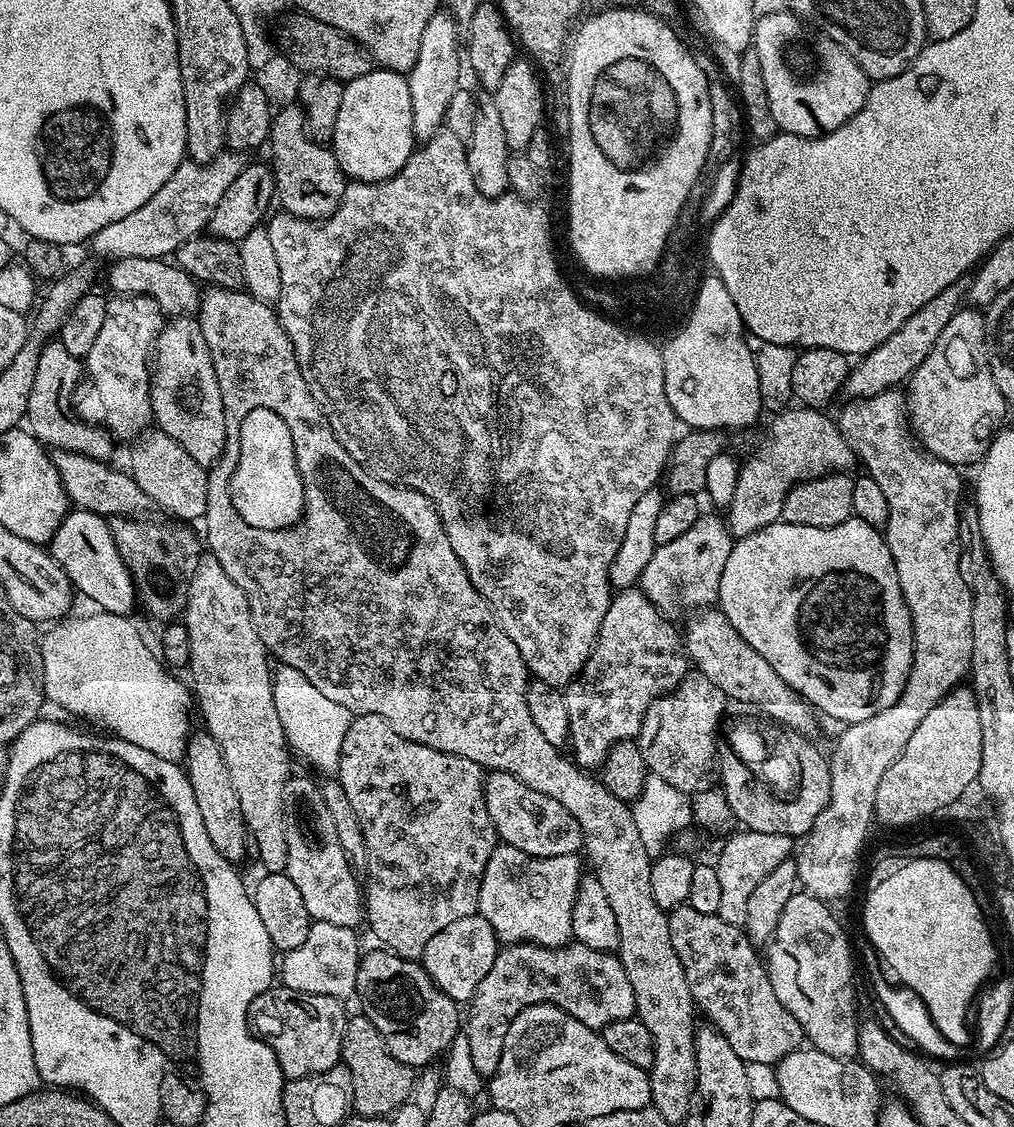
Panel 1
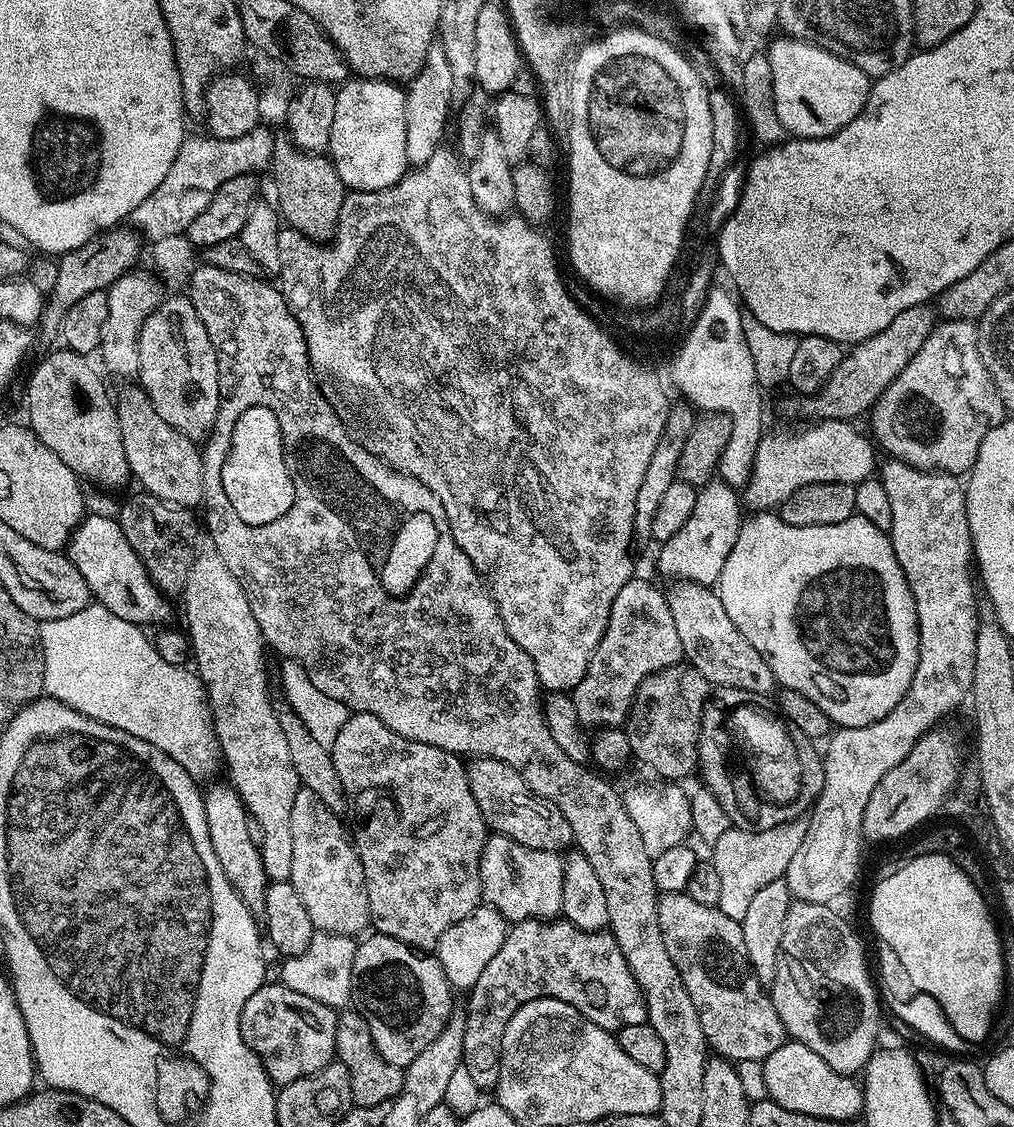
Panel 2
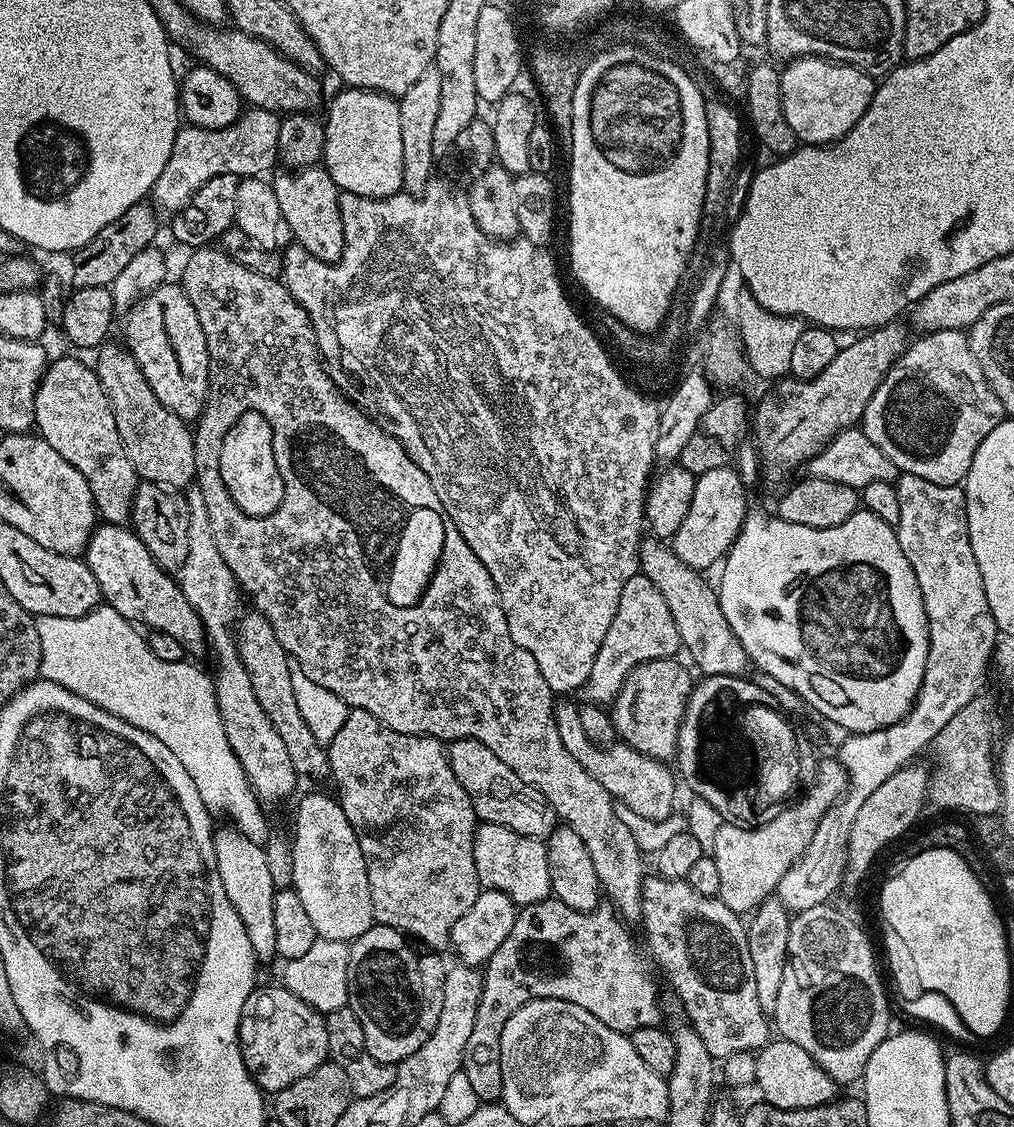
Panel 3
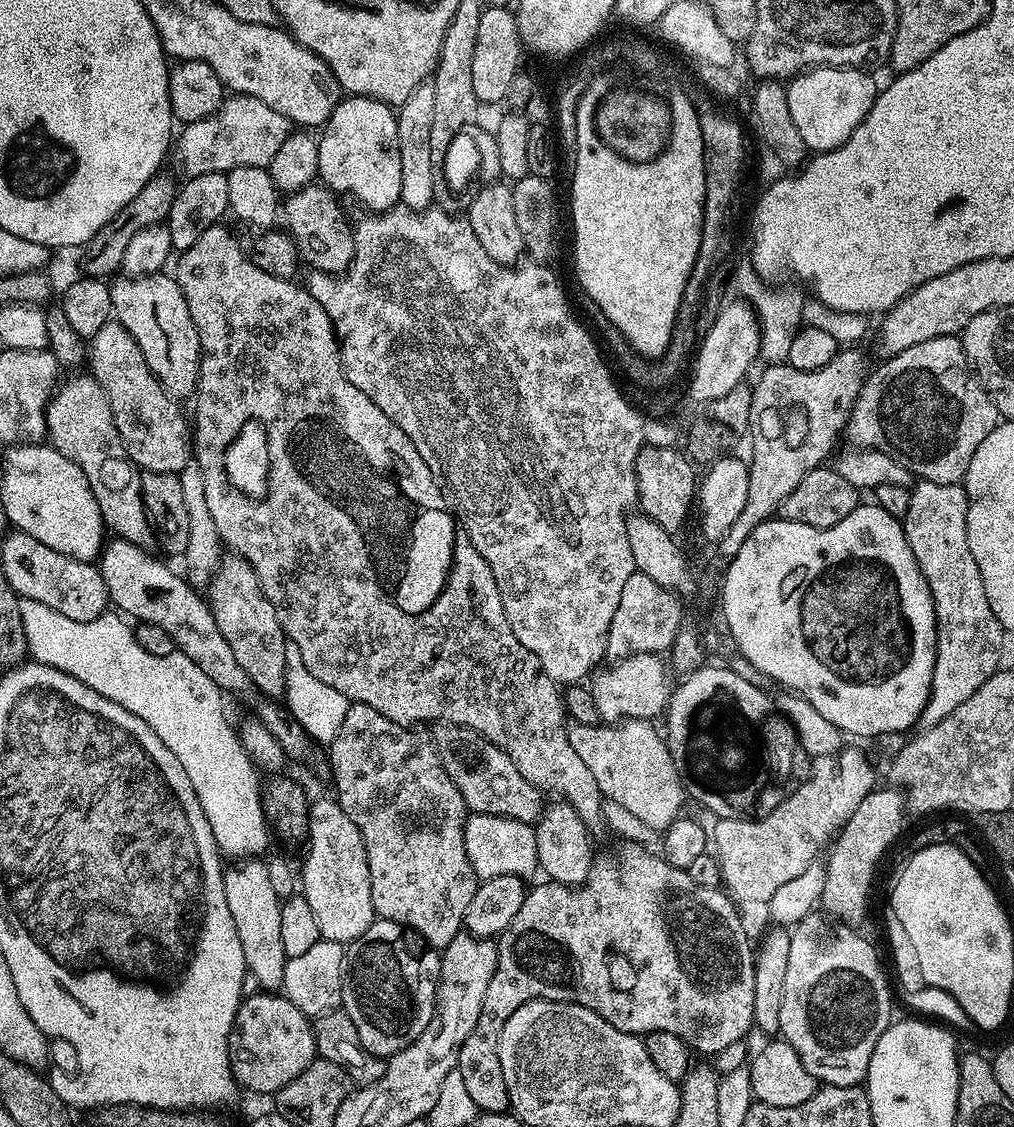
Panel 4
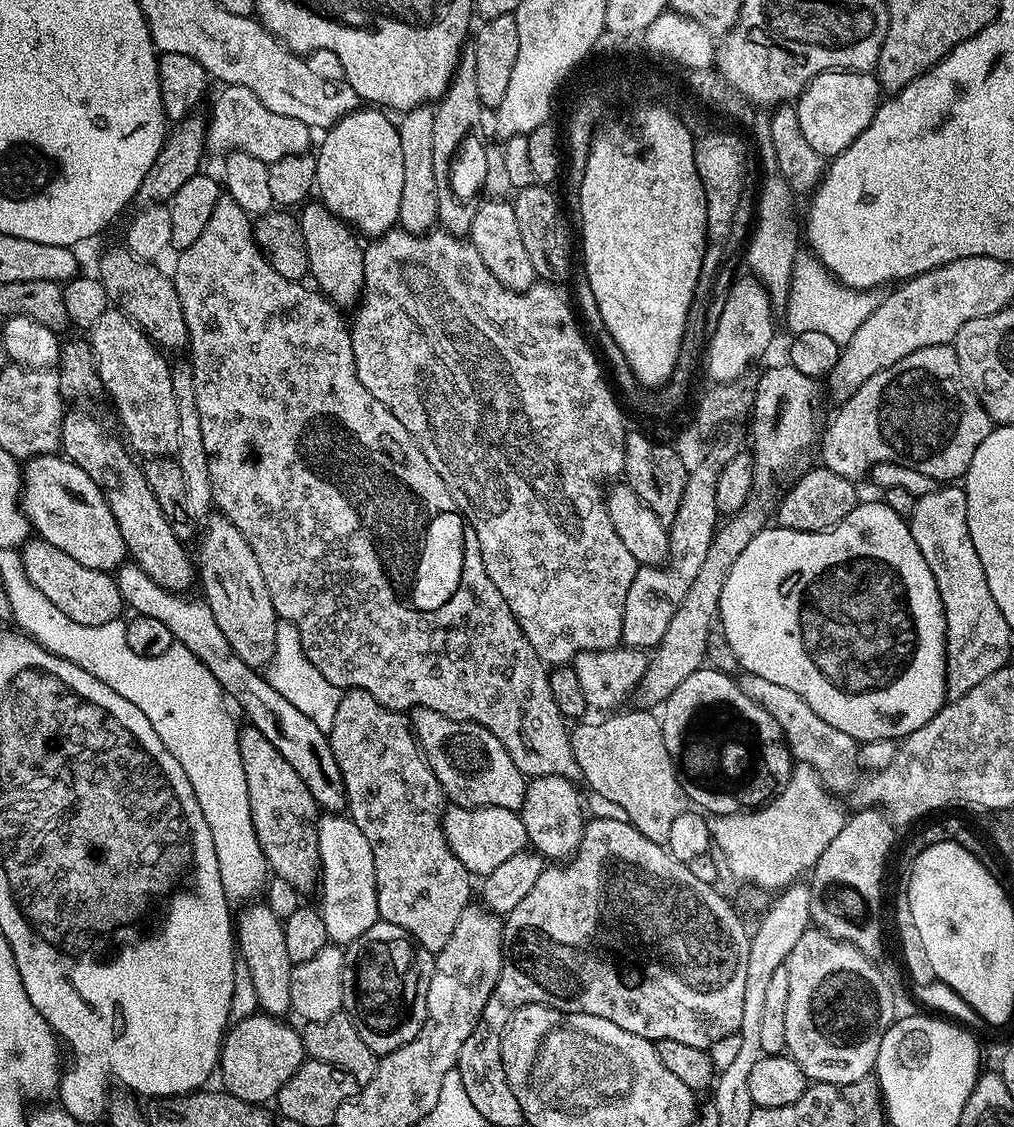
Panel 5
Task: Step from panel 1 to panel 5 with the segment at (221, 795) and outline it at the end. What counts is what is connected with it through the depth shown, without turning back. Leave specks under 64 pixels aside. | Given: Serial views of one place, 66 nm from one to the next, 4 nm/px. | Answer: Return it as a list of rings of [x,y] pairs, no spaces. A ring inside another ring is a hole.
[[[252,902],[244,908],[234,920],[234,939],[239,959],[254,982],[254,994],[261,1013],[283,1017],[291,1009],[290,974],[292,963],[290,954],[286,954],[286,934],[284,922],[270,910],[267,902]]]

